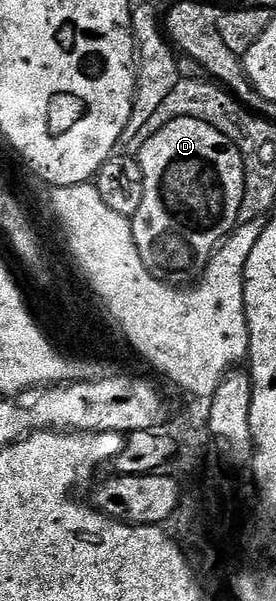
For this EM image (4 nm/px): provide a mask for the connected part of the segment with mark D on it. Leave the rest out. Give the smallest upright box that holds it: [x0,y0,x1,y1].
[130,117,247,287]

